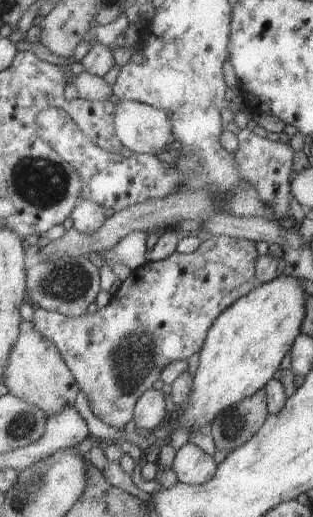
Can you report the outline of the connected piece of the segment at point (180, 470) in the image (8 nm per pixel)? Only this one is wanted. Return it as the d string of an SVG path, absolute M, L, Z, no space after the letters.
M184 442L176 450L171 471L176 475L177 482L182 484L206 484L215 473L217 466L212 457L206 455L196 445Z

